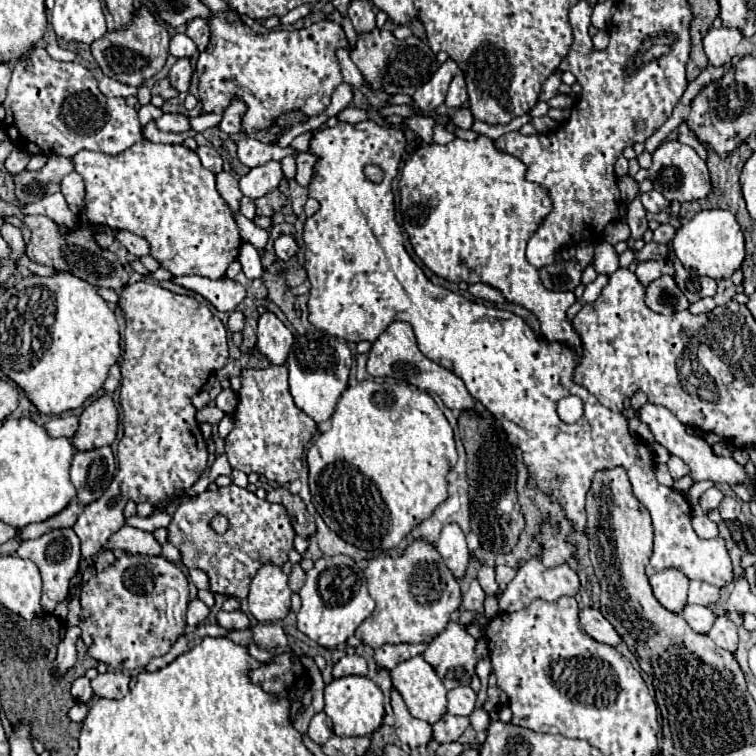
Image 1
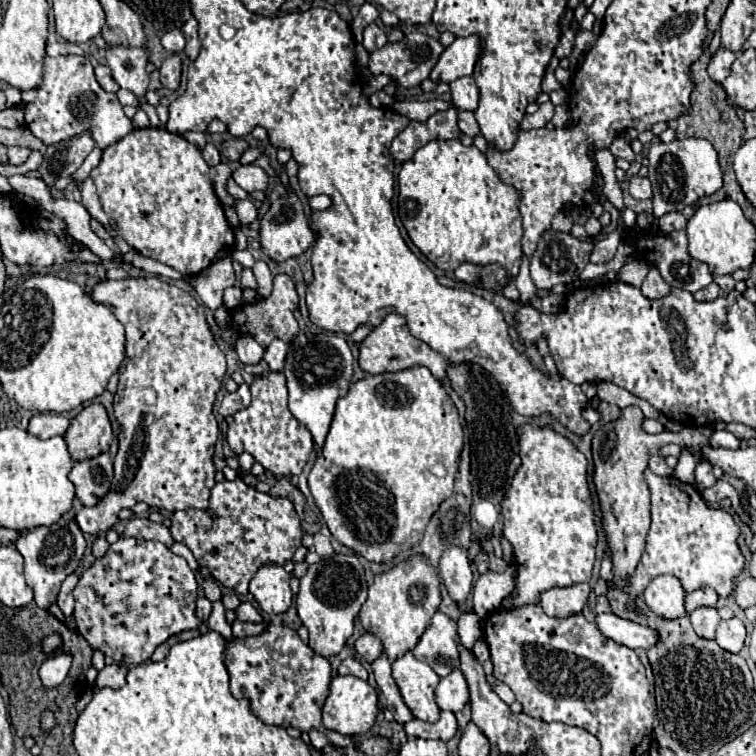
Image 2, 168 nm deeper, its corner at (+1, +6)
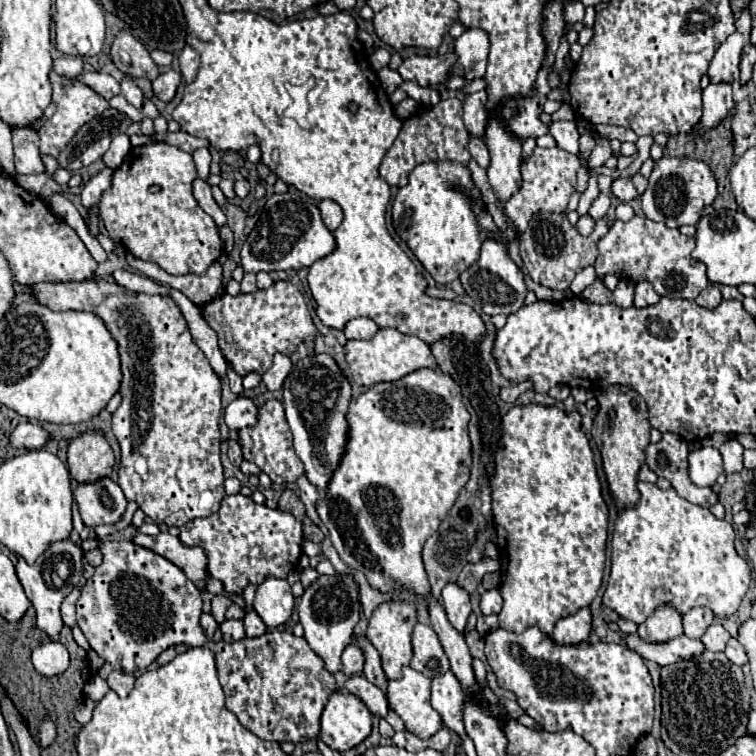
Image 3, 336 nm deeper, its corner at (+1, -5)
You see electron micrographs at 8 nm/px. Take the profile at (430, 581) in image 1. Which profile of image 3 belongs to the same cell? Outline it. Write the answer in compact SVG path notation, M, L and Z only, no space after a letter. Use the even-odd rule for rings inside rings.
M388 601L380 603L368 619L366 639L378 649L382 657L382 667L388 679L402 677L402 667L412 659L412 631L418 623L418 607L412 601Z

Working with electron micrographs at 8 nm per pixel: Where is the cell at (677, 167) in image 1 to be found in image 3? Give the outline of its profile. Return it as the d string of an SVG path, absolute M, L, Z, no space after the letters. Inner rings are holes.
M662 157L654 161L652 175L648 179L648 189L642 193L642 211L648 219L666 223L668 227L682 227L682 225L696 225L702 209L712 205L718 195L718 185L714 179L712 169L698 159L690 157Z

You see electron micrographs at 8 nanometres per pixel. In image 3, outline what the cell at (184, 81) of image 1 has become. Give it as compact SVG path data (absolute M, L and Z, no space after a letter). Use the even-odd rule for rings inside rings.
M174 69L158 75L158 77L154 79L154 83L152 83L152 85L154 85L154 95L156 95L158 99L166 101L166 103L172 101L174 95L176 95L176 87L180 85L180 79L182 79L182 75L180 75L178 71L174 71Z

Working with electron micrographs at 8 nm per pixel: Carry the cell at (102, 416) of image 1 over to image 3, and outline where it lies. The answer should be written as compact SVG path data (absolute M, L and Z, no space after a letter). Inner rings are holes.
M86 431L68 445L68 471L78 483L108 477L114 469L114 453L102 431Z

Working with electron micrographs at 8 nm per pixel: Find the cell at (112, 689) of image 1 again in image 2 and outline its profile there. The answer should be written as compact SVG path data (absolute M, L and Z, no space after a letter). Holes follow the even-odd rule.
M110 664L110 666L104 666L100 672L98 672L98 678L96 678L96 686L98 688L122 688L126 684L126 674L128 674L128 668L122 666L122 664Z

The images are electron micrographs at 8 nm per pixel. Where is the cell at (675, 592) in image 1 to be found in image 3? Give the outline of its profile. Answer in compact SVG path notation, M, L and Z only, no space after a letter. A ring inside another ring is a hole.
M660 605L644 623L638 625L638 635L650 641L666 641L682 635L682 615L674 605Z

